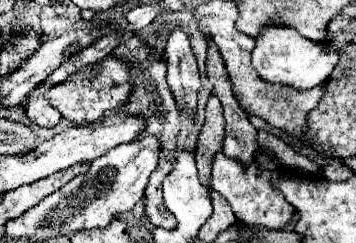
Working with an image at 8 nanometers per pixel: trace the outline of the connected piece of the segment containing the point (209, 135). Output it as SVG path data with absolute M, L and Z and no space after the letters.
M209 96L207 102L207 114L205 114L205 122L203 122L203 132L199 136L197 142L197 168L199 168L199 180L209 186L209 178L211 178L211 164L213 164L213 156L215 152L223 146L223 128L225 128L225 120L223 120L223 106L219 102L217 96Z

